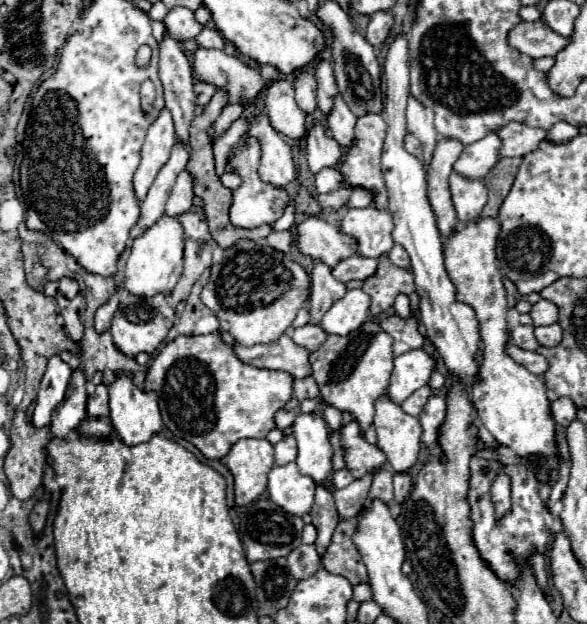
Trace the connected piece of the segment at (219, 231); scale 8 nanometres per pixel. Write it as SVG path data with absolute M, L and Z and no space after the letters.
M216 90L216 94L212 96L212 100L208 102L208 106L204 108L204 112L200 116L196 116L192 120L192 126L190 126L190 146L192 146L192 158L188 160L188 170L194 178L194 194L202 198L204 202L204 212L206 212L206 220L208 220L208 228L210 228L210 234L212 238L222 246L223 249L232 246L236 240L240 238L252 238L252 240L264 240L270 232L272 232L272 224L262 224L254 230L244 230L244 228L238 228L230 222L230 206L232 206L232 190L226 188L220 180L220 176L216 174L214 170L214 146L212 146L212 138L210 138L210 130L216 122L216 118L220 116L220 112L224 110L226 106L226 94L222 90Z

